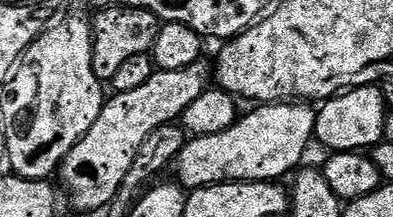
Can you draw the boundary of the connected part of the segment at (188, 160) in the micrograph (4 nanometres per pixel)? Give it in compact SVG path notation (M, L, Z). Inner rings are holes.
M291 100L288 102L275 102L273 104L258 104L253 107L254 111L251 114L243 113L239 117L238 121L234 123L232 128L228 128L224 132L216 132L216 136L200 136L199 138L191 137L184 144L184 148L180 153L176 161L173 163L172 171L174 170L173 177L176 179L179 186L185 188L187 191L199 190L205 186L215 186L221 182L278 182L282 180L282 177L293 175L295 171L303 165L302 157L306 154L306 149L309 148L310 142L315 141L314 129L316 128L316 120L318 119L318 110L313 105L307 104L302 100Z

